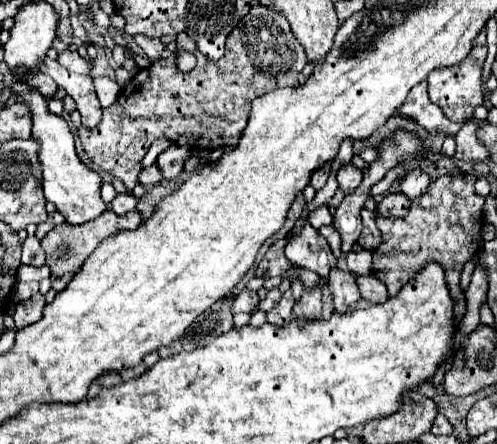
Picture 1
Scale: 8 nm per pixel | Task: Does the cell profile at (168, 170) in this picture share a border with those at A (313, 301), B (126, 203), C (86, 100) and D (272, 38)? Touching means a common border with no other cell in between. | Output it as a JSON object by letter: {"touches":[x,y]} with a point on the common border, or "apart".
{"A":"apart","B":"apart","C":"apart","D":{"touches":[182,145]}}

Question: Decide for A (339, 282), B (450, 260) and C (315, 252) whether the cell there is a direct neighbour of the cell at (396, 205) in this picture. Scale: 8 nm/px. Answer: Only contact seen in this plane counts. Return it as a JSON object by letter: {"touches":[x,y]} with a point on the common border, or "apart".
{"A":"apart","B":{"touches":[396,217]},"C":"apart"}

